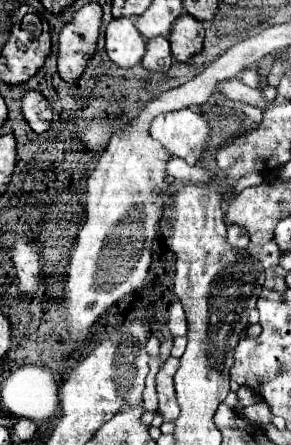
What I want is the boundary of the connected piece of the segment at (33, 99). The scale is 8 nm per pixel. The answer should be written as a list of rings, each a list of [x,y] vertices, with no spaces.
[[[27,91],[25,97],[21,99],[21,107],[23,107],[23,115],[25,115],[29,127],[35,133],[45,133],[49,129],[53,109],[51,109],[49,101],[41,93]]]

